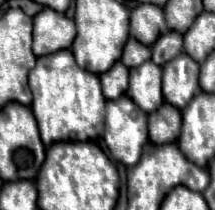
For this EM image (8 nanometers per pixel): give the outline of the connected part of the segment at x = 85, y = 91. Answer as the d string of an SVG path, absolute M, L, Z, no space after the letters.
M59 50L37 58L37 66L29 72L29 88L33 92L31 110L45 146L63 140L97 140L101 136L105 128L105 96L101 94L99 76L81 70L71 50Z

